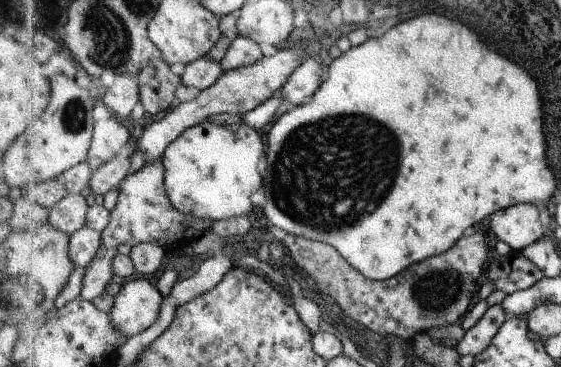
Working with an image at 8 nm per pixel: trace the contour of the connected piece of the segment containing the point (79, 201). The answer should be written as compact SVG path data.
M69 193L51 209L50 223L70 235L75 234L87 225L90 208L90 199L82 193Z

